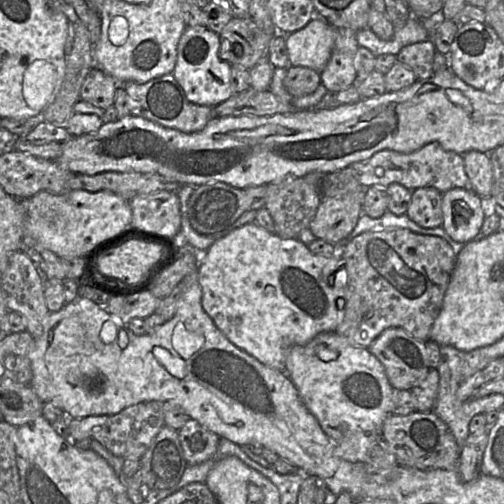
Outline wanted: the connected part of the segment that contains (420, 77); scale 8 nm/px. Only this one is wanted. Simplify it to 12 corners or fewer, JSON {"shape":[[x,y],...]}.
{"shape":[[429,40],[403,48],[396,61],[416,81],[432,77],[436,49]]}

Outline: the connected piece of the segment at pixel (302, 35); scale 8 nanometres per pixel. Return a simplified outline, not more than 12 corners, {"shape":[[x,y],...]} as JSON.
{"shape":[[321,18],[286,35],[292,67],[320,73],[335,28]]}

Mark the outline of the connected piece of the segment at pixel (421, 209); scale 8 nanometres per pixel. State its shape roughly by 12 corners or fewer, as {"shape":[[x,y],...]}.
{"shape":[[412,191],[406,215],[423,228],[442,226],[442,195]]}

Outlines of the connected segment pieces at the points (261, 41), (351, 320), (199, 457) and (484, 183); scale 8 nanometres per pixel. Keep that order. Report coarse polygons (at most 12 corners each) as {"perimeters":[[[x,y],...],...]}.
{"perimeters":[[[232,18],[219,56],[252,69],[268,57],[272,35],[250,18]],[[405,228],[362,233],[336,333],[427,342],[457,255]],[[190,418],[178,430],[188,465],[215,455],[220,437]],[[471,150],[463,159],[472,190],[490,198],[489,154]]]}

